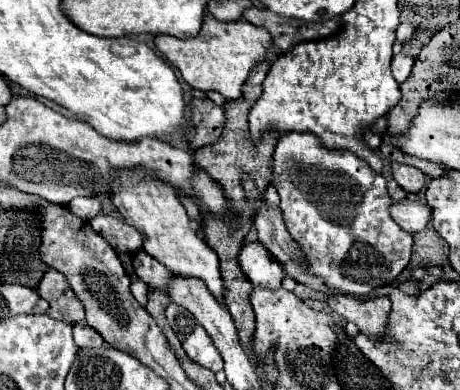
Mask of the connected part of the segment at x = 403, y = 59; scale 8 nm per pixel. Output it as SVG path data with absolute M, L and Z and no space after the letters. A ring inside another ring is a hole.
M404 54L394 56L394 60L392 60L392 74L394 74L398 84L402 84L410 76L412 64L414 64L414 60L410 56L404 56Z

